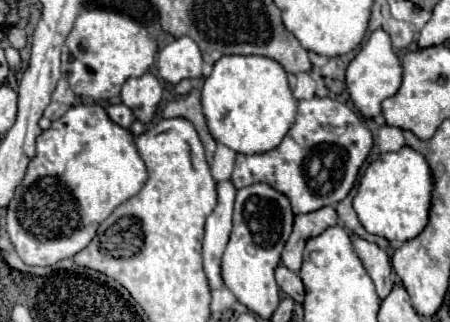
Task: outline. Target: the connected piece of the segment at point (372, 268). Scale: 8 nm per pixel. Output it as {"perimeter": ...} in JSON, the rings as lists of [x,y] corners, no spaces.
{"perimeter":[[[352,234],[352,240],[354,240],[354,250],[360,256],[360,260],[364,262],[364,268],[370,274],[378,296],[386,298],[394,286],[392,278],[390,278],[392,266],[390,266],[388,254],[382,248],[378,248],[376,244],[370,244],[370,242],[354,236],[354,234]]]}

